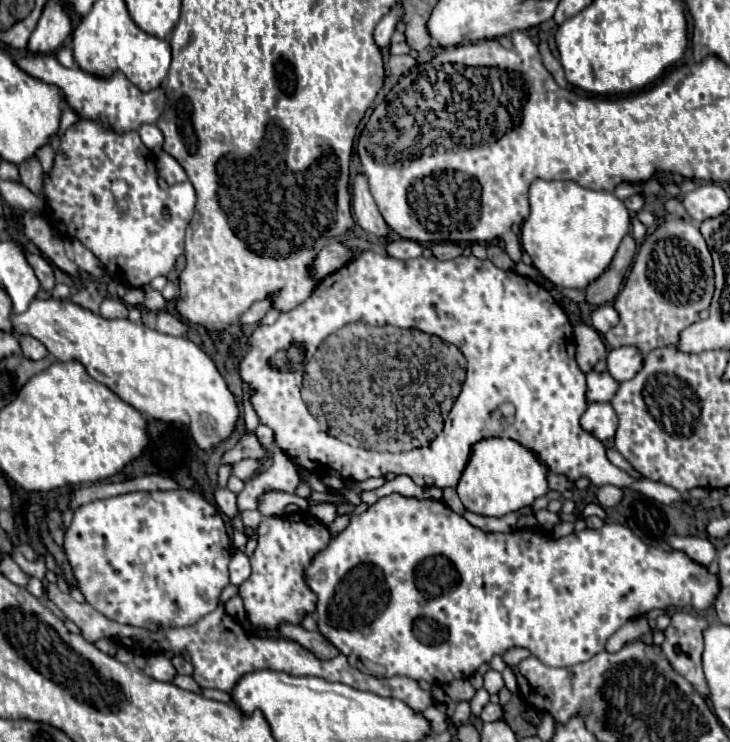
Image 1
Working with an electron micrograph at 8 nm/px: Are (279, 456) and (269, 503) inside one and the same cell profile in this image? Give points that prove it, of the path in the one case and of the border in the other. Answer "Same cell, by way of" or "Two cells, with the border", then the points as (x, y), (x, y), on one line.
Two cells, with the border (258, 509), (259, 497), (262, 496), (262, 494), (265, 494), (266, 492), (270, 492), (273, 490), (287, 492), (290, 494), (296, 492)

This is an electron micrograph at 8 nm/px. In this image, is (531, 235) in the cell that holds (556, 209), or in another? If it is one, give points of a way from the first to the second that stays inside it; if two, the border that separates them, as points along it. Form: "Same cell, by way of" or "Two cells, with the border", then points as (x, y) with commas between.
Same cell, by way of (539, 235)

